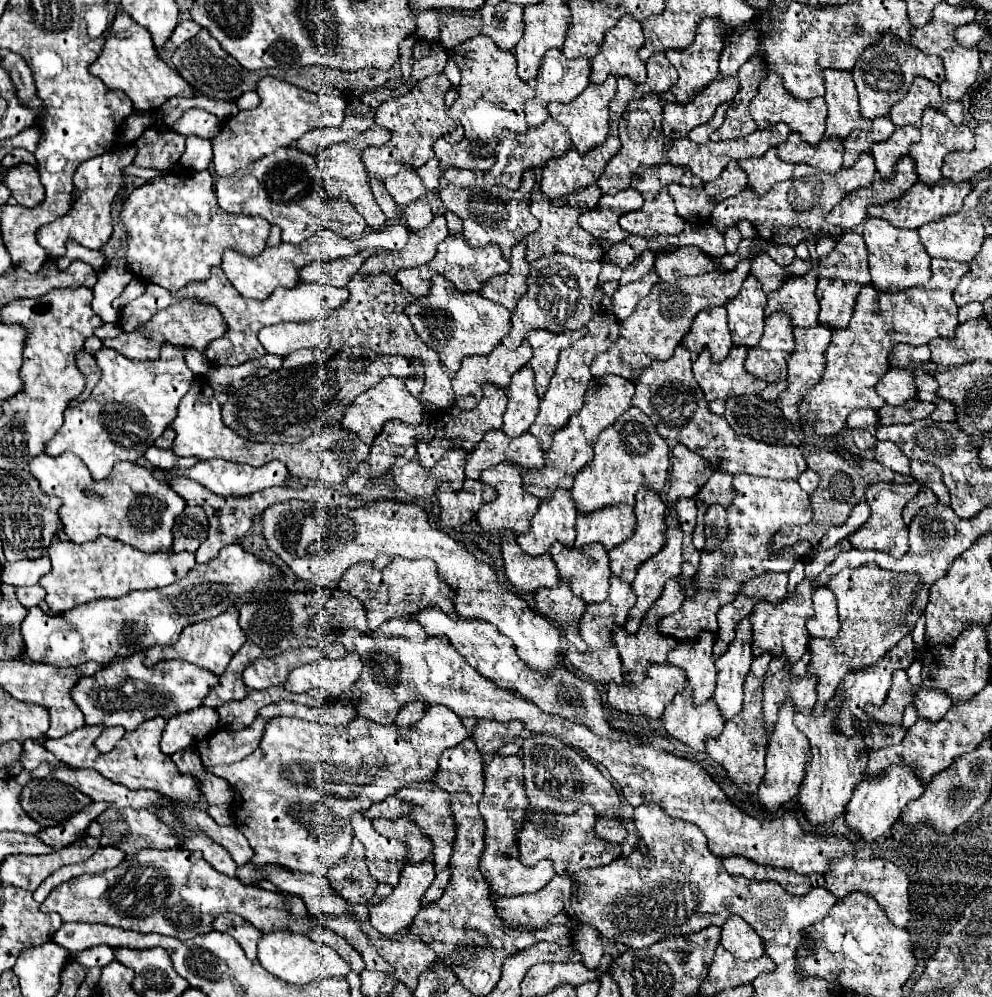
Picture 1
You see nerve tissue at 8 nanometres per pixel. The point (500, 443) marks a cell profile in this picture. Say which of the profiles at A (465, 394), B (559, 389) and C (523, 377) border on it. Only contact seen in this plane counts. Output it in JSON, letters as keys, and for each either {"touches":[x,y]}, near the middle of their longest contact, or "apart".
{"A":"apart","B":{"touches":[537,440]},"C":{"touches":[513,437]}}

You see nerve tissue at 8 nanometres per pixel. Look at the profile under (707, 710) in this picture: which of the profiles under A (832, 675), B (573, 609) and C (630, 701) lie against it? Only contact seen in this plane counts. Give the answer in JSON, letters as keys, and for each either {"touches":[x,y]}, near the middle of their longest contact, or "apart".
{"A":"apart","B":"apart","C":{"touches":[672,700]}}

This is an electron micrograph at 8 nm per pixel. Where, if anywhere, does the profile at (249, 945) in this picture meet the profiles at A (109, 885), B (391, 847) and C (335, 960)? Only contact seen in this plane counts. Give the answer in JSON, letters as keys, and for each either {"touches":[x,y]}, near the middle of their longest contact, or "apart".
{"A":{"touches":[250,922]},"B":"apart","C":{"touches":[256,946]}}

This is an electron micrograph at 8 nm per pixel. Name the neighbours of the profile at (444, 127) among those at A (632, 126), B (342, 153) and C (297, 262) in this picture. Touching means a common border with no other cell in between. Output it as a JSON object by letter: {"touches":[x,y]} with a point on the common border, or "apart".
{"A":"apart","B":{"touches":[374,146]},"C":"apart"}

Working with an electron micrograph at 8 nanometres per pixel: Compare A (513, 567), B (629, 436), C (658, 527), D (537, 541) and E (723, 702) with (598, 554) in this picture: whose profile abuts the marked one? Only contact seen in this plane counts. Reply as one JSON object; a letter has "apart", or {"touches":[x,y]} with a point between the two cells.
{"A":{"touches":[555,565]},"B":"apart","C":{"touches":[609,563]},"D":{"touches":[562,545]},"E":"apart"}

